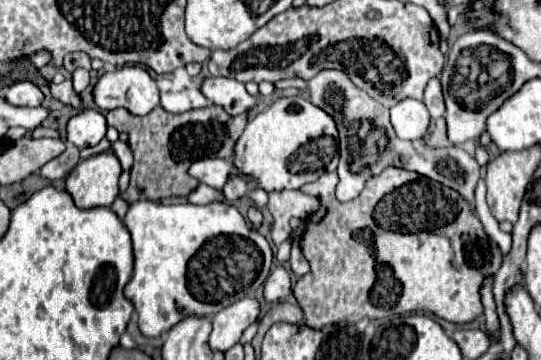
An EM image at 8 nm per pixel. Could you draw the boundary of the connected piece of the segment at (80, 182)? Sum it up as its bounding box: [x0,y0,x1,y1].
[65,154,121,210]

